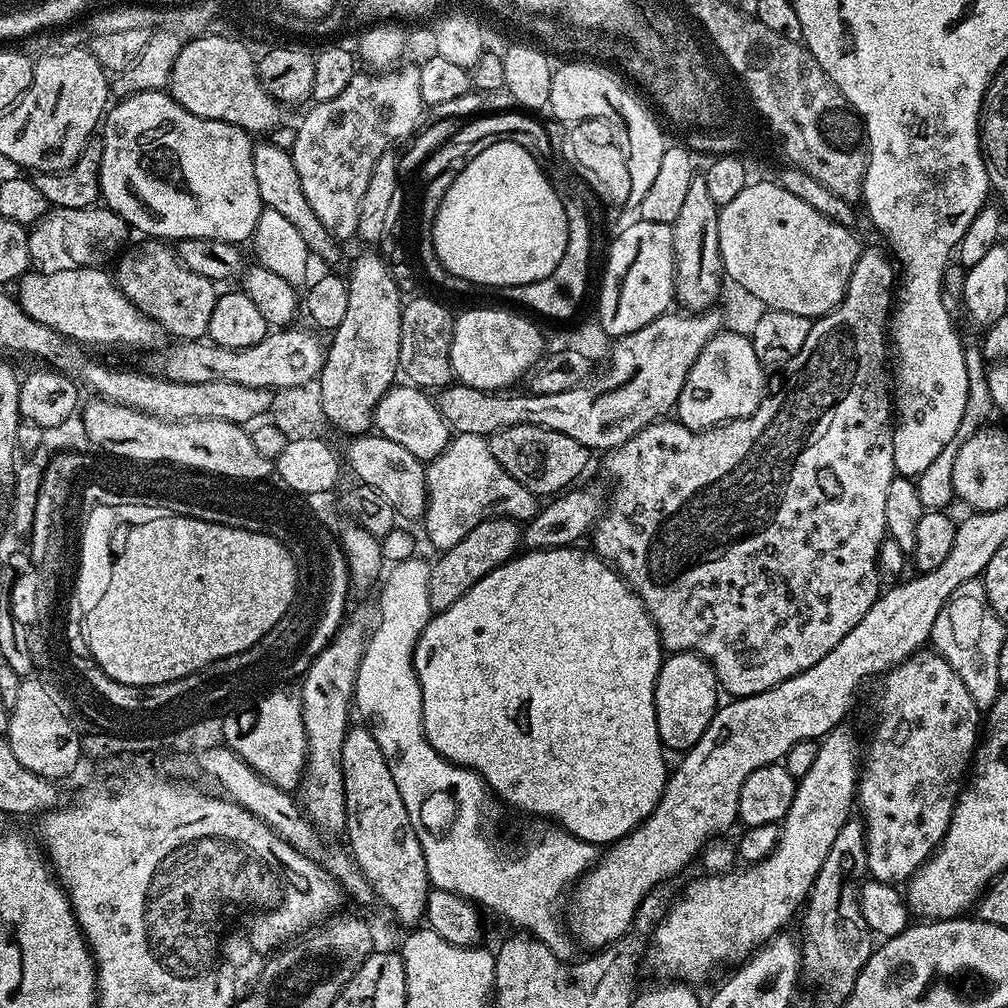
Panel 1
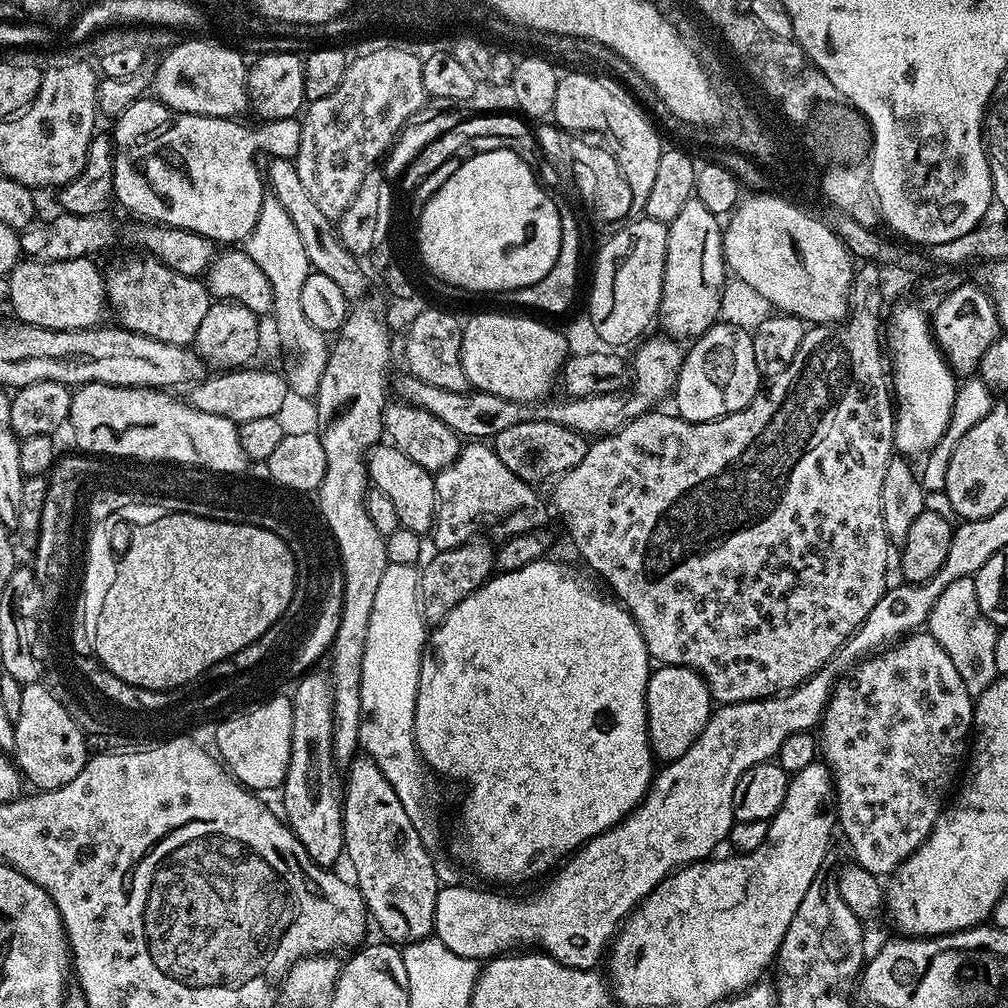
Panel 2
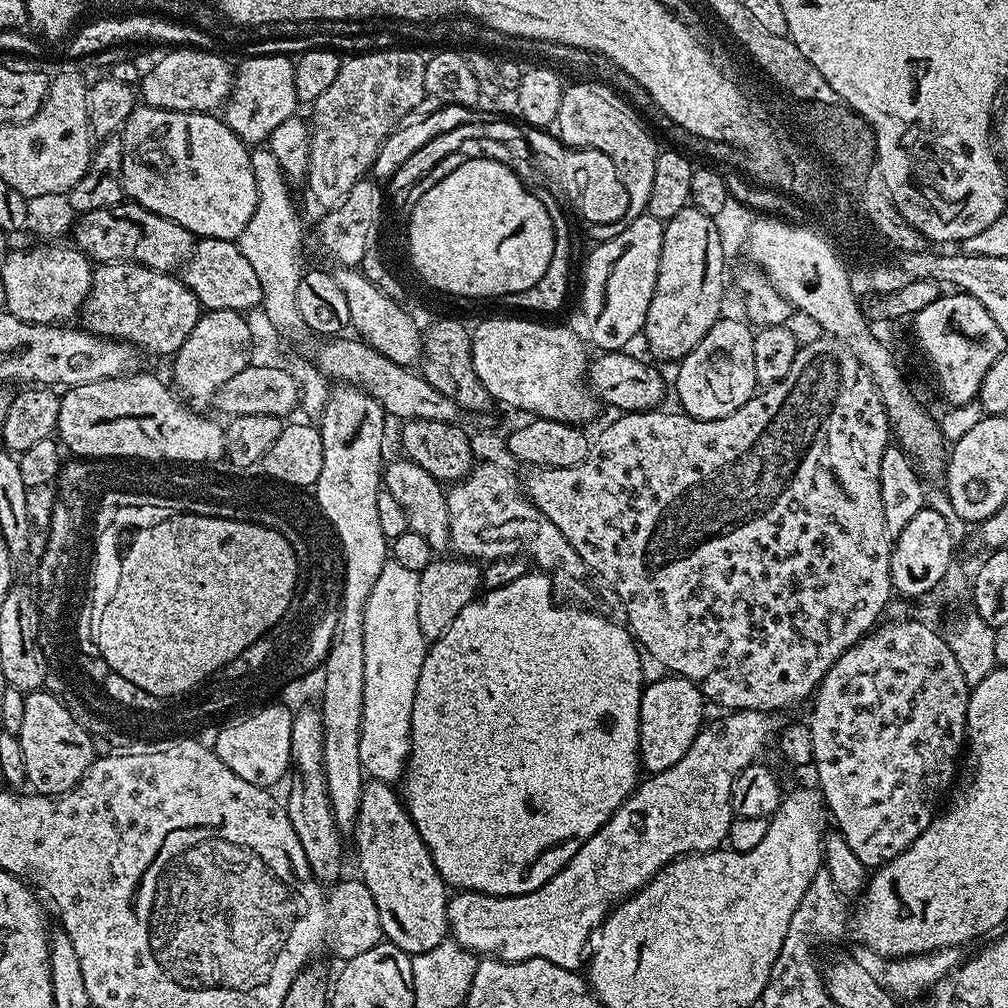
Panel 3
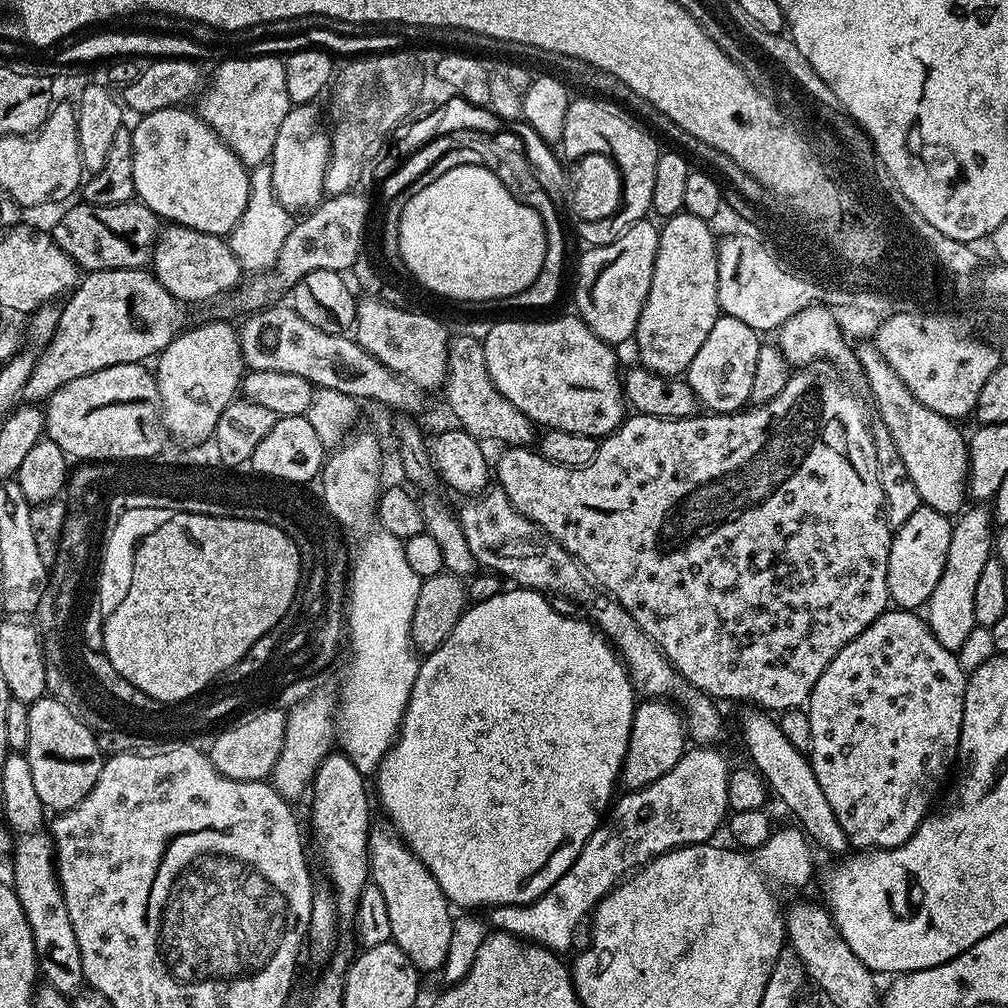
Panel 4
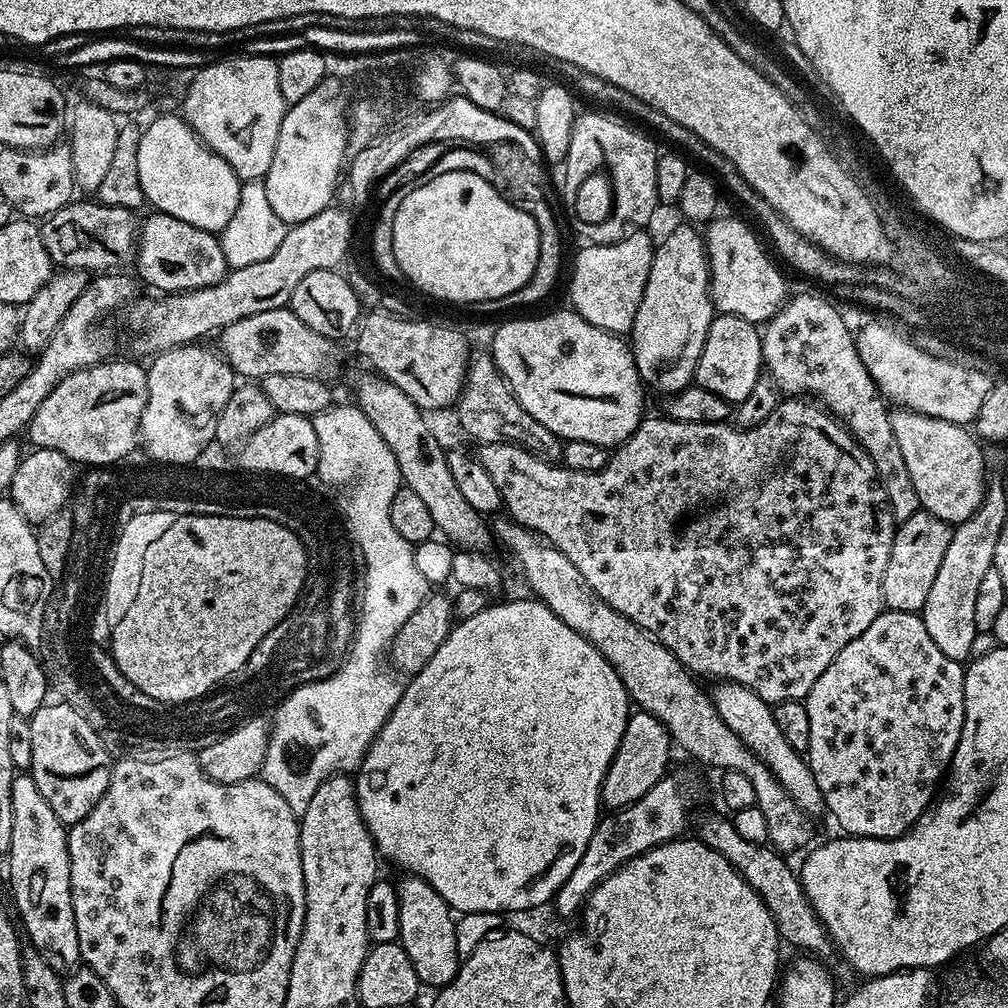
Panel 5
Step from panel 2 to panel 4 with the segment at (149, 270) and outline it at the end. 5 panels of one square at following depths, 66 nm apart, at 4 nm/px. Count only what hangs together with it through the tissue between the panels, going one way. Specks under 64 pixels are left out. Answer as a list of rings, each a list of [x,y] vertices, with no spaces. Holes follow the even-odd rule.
[[[132,268],[132,269],[100,269],[85,273],[71,294],[65,299],[60,308],[58,326],[52,335],[50,343],[41,353],[37,364],[34,366],[30,374],[29,381],[26,382],[23,390],[23,399],[28,402],[44,402],[48,397],[53,396],[59,388],[66,386],[66,382],[70,382],[74,378],[82,378],[86,374],[94,374],[103,368],[109,368],[115,364],[138,364],[141,362],[151,361],[153,358],[159,357],[161,352],[166,350],[166,346],[170,346],[170,342],[175,336],[180,335],[182,325],[185,323],[184,312],[181,301],[174,298],[174,294],[170,294],[170,290],[166,290],[166,286],[162,286],[162,282],[158,282],[158,278],[153,276],[148,268]]]

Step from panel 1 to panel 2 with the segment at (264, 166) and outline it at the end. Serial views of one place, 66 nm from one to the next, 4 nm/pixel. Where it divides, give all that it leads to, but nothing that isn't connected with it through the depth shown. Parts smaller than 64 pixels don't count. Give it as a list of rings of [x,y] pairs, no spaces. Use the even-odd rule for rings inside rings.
[[[272,158],[266,164],[266,184],[270,189],[271,199],[277,200],[290,214],[290,222],[298,229],[298,238],[302,238],[302,246],[306,246],[306,258],[308,259],[311,271],[326,274],[340,287],[342,294],[346,294],[349,302],[356,302],[365,295],[368,288],[368,280],[360,269],[361,261],[354,253],[346,250],[346,246],[340,240],[337,225],[314,203],[314,198],[306,191],[306,186],[301,182],[295,159]]]

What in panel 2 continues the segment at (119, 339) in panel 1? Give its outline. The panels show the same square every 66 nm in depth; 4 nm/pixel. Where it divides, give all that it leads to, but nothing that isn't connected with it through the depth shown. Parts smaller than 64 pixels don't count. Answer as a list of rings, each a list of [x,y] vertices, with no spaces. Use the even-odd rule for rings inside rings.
[[[87,256],[52,263],[31,258],[21,259],[6,277],[8,300],[21,324],[33,324],[50,330],[94,328],[106,312],[105,285],[102,268]]]

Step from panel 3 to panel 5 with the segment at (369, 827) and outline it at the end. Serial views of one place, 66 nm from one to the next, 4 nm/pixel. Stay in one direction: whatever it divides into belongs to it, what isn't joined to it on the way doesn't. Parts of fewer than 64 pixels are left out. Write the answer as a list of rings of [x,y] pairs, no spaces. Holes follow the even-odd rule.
[[[408,874],[403,878],[404,881],[396,884],[398,943],[406,950],[421,985],[429,984],[432,990],[445,988],[458,974],[462,963],[453,909],[421,876]]]

